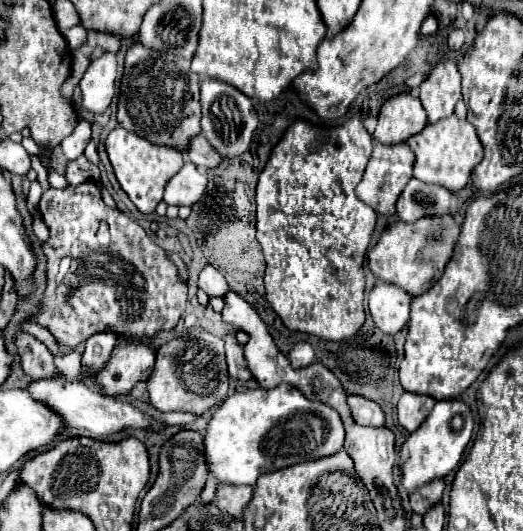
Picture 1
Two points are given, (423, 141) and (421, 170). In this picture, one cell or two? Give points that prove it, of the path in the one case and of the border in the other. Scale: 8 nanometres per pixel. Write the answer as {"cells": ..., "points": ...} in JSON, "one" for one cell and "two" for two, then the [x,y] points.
{"cells":"one","points":[[423,156]]}

